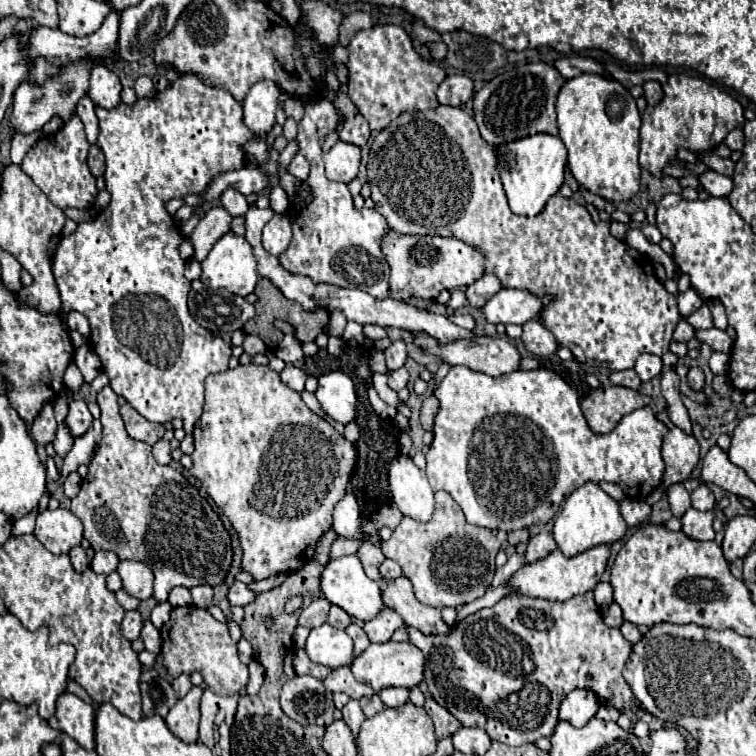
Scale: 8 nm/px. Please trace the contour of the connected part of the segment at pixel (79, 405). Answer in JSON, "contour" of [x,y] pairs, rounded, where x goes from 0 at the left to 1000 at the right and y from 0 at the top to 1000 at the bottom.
{"contour":[[[95,528],[95,536],[90,536],[90,567],[95,573],[95,578],[106,578],[111,575],[119,562],[122,562],[122,546],[114,538],[114,530],[108,528]]]}

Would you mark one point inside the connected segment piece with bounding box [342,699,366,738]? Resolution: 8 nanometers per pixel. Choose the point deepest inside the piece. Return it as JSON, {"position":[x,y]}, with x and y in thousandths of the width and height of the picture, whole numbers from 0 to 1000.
{"position":[467,947]}

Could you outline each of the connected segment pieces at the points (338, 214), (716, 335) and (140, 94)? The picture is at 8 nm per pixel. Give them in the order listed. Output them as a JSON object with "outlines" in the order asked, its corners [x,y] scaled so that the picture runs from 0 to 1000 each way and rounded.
{"outlines":[[[[434,131],[407,136],[399,160],[394,163],[394,202],[410,216],[410,231],[402,239],[413,250],[410,269],[399,274],[381,274],[378,284],[386,295],[384,327],[368,340],[370,348],[397,364],[407,364],[418,374],[439,374],[460,382],[476,382],[492,388],[497,396],[513,393],[516,353],[503,329],[503,313],[513,308],[508,287],[487,274],[471,276],[458,242],[434,239],[429,231],[429,202],[426,189],[434,176],[447,165],[447,152]]],[[[947,433],[934,435],[934,438],[921,438],[921,448],[929,451],[929,454],[937,454],[944,464],[952,464],[952,467],[960,467],[960,470],[968,462],[968,448],[960,443],[960,438],[952,438]]],[[[184,102],[179,107],[177,119],[181,130],[198,130],[205,124],[205,114],[197,102]]]]}

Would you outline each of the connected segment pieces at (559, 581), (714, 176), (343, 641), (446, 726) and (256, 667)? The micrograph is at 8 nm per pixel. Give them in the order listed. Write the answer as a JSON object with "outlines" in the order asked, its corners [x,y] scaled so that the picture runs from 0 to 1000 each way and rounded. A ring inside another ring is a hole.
{"outlines":[[[[788,721],[783,726],[775,726],[772,731],[762,734],[762,737],[746,737],[741,726],[730,729],[725,737],[704,745],[704,747],[693,747],[677,766],[677,776],[683,784],[690,784],[696,790],[717,790],[717,792],[728,792],[728,795],[751,795],[762,787],[770,787],[775,782],[783,782],[791,769],[796,766],[796,758],[802,755],[802,745],[807,737],[807,721]]],[[[931,226],[929,231],[923,231],[923,237],[926,237],[926,245],[929,245],[942,261],[960,261],[960,258],[966,258],[966,253],[968,253],[968,247],[971,247],[971,242],[968,242],[966,234],[952,231],[952,229],[947,229],[947,226]]],[[[434,824],[410,832],[402,861],[407,864],[410,874],[439,885],[466,877],[466,845],[458,840],[458,835]]],[[[563,922],[561,938],[563,938],[563,943],[569,946],[569,951],[574,954],[579,978],[595,975],[598,970],[603,970],[603,964],[611,962],[608,954],[603,954],[603,948],[598,948],[598,943],[593,943],[593,938],[587,938],[585,933],[579,933],[571,922]]],[[[331,874],[331,903],[325,909],[328,919],[339,919],[349,903],[349,882],[341,874]]]]}

